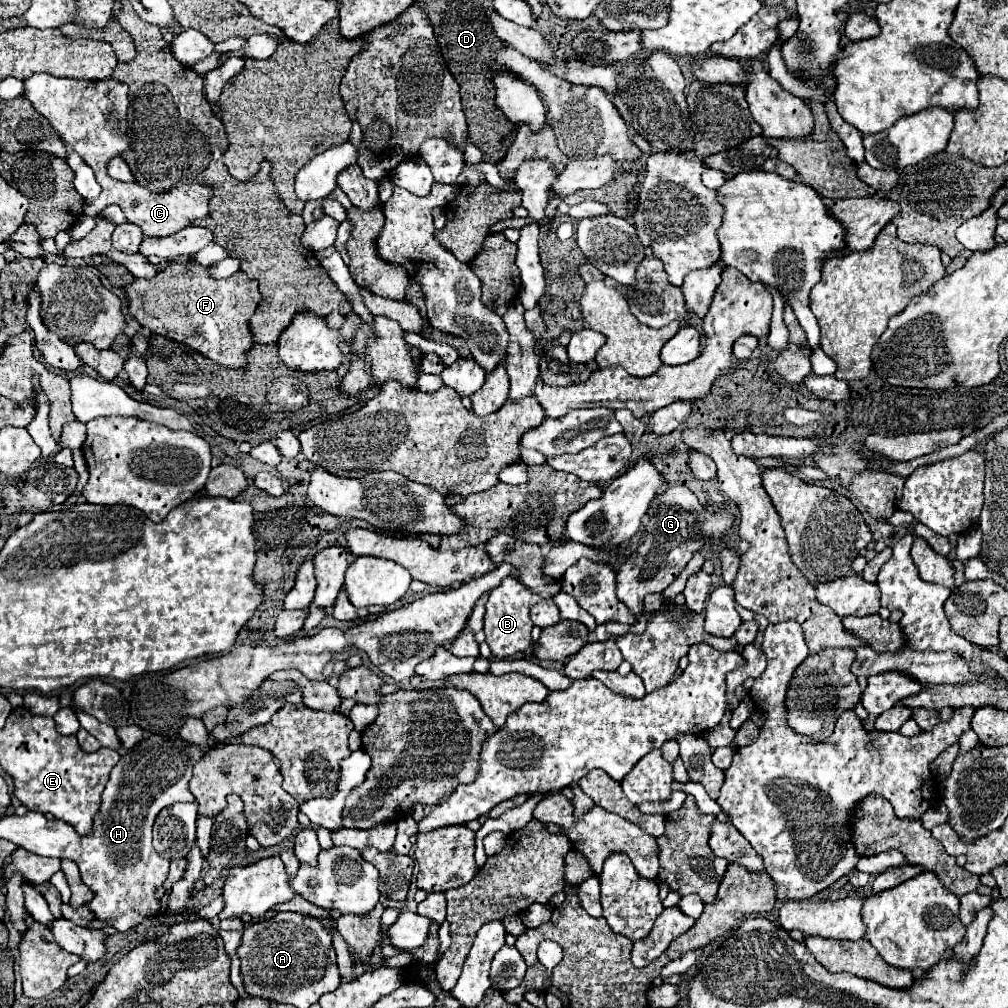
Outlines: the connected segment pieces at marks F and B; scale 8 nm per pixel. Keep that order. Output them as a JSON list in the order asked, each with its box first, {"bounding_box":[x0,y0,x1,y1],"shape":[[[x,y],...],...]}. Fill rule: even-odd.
[{"bounding_box":[125,261,263,369],"shape":[[[197,261],[165,263],[155,279],[135,279],[125,289],[129,313],[151,333],[185,343],[219,365],[243,369],[247,365],[247,353],[255,345],[249,319],[263,301],[263,295],[255,279],[249,279],[243,271],[227,279],[215,279],[211,277],[213,267],[199,265]]]},{"bounding_box":[485,579,539,659],"shape":[[[503,579],[499,587],[495,587],[489,593],[487,599],[487,613],[485,613],[485,635],[487,635],[487,645],[491,647],[491,653],[499,659],[503,657],[511,657],[515,653],[523,653],[529,645],[533,645],[531,639],[531,617],[529,617],[529,609],[531,605],[535,605],[535,601],[539,601],[539,595],[535,595],[529,587],[523,587],[523,583],[519,583],[517,579]]]}]

